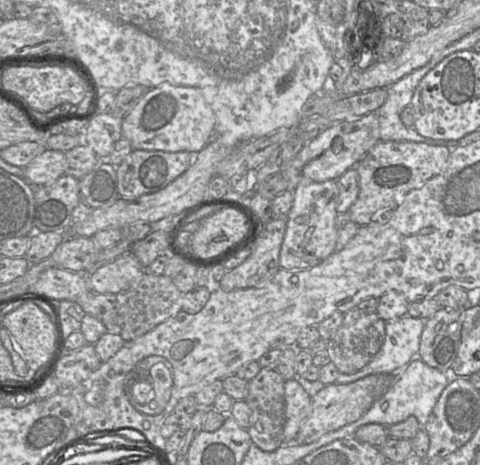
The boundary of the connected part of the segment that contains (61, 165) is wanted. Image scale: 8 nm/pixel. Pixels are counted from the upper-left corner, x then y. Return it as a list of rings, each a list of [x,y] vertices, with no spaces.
[[[45,149],[24,169],[24,179],[30,184],[52,184],[66,171],[65,152]]]

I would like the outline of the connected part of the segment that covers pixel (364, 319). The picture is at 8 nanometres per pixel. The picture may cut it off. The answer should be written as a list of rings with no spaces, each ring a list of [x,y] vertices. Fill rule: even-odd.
[[[358,308],[345,313],[344,321],[327,341],[330,361],[342,374],[353,374],[365,367],[380,350],[386,335],[385,321],[375,312],[367,314]]]

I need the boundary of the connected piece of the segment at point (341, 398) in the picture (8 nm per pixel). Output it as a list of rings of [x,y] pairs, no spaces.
[[[372,374],[349,384],[329,384],[312,397],[311,412],[302,422],[294,441],[285,445],[310,444],[323,435],[336,431],[360,419],[393,384],[398,374]]]

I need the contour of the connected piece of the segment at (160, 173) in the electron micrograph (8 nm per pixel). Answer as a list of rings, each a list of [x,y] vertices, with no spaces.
[[[133,150],[115,168],[119,197],[125,200],[135,200],[142,195],[154,193],[165,188],[191,166],[196,160],[198,153]]]

